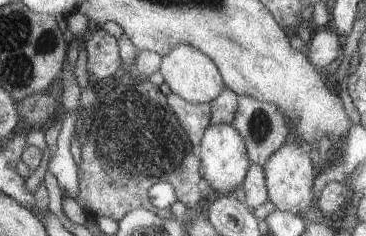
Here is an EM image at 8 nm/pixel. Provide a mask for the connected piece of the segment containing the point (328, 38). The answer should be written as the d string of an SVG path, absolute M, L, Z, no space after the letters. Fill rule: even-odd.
M330 26L311 36L304 50L313 66L325 67L340 55L342 43L337 36Z

